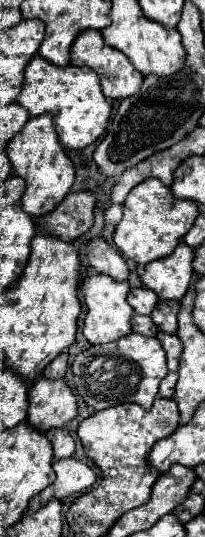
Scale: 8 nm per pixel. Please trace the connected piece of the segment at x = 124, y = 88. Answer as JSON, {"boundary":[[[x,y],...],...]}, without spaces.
{"boundary":[[[84,31],[76,37],[76,41],[72,43],[72,49],[70,49],[70,63],[76,65],[76,67],[90,67],[98,73],[100,77],[100,83],[102,83],[102,93],[110,99],[126,99],[130,95],[134,95],[140,85],[142,85],[142,79],[140,77],[140,71],[136,71],[132,67],[132,63],[128,63],[128,57],[124,57],[124,53],[116,51],[114,47],[108,47],[102,39],[102,35],[98,31]]]}

